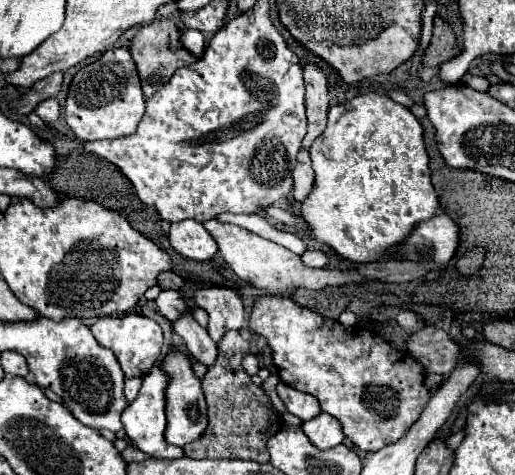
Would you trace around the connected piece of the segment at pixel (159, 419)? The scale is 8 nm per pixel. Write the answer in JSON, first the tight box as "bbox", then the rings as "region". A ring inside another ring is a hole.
{"bbox":[122,366,184,458],"region":[[[154,366],[146,376],[144,376],[144,384],[136,396],[136,400],[124,410],[122,414],[122,424],[124,424],[124,432],[126,438],[138,448],[142,450],[146,456],[154,456],[154,458],[180,458],[184,452],[182,448],[170,446],[164,440],[164,428],[166,428],[166,416],[164,416],[164,390],[166,390],[166,376],[162,372],[160,366]]]}

